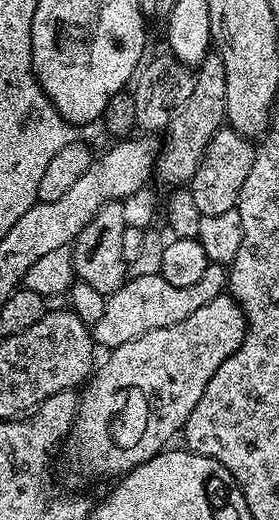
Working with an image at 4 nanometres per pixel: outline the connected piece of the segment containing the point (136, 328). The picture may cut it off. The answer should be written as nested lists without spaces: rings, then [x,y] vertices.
[[[211,263],[204,270],[204,276],[192,286],[172,286],[159,274],[127,279],[125,284],[107,296],[100,322],[92,326],[94,343],[101,347],[103,344],[106,350],[113,350],[157,328],[176,326],[176,322],[184,322],[188,314],[196,314],[196,310],[212,302],[212,298],[223,295],[227,280],[223,265]]]

